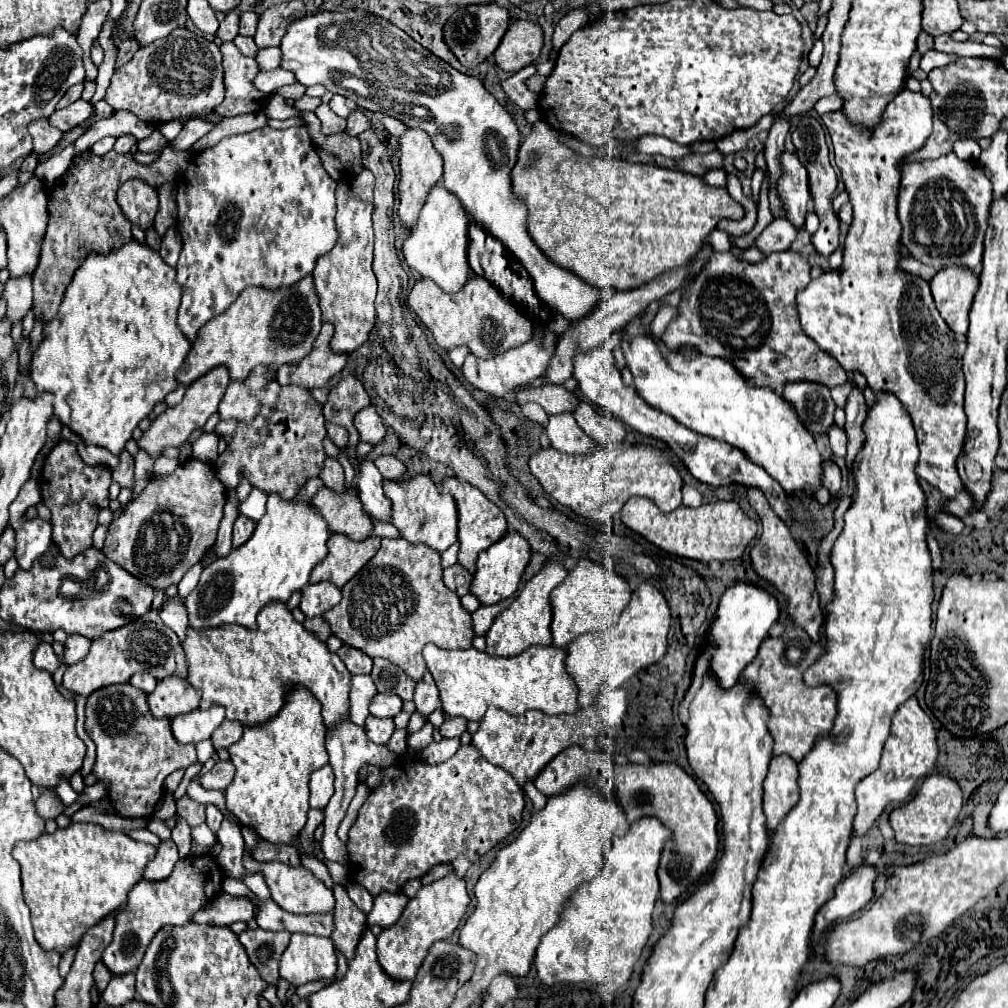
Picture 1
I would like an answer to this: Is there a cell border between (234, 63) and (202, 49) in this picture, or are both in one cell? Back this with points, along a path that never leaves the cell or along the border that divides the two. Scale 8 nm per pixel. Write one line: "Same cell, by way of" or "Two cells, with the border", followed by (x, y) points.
Two cells, with the border (215, 111), (215, 108), (225, 99), (226, 92), (220, 47)

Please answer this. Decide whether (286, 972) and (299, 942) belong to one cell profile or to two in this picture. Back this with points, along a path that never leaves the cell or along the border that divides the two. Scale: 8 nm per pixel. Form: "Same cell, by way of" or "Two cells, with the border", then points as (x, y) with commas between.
Same cell, by way of (293, 968)

